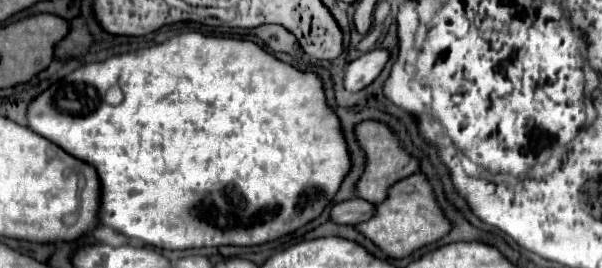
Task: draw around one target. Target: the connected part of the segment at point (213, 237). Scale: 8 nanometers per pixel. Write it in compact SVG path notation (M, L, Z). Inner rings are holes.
M183 33L171 37L161 45L139 49L137 53L115 55L101 63L89 63L67 75L63 81L51 85L45 93L41 93L29 105L27 123L35 133L43 135L45 139L51 139L67 153L97 167L101 179L101 213L99 213L101 225L107 225L127 237L137 237L147 245L159 249L191 249L191 247L219 247L219 245L251 247L275 241L317 219L323 213L323 209L331 203L343 179L351 171L351 157L341 129L341 121L337 113L325 103L321 77L315 73L303 73L275 59L271 53L263 51L253 41L245 39L223 39L223 37L205 37L201 33ZM115 83L119 83L125 95L117 107L107 105L103 99L107 89Z

